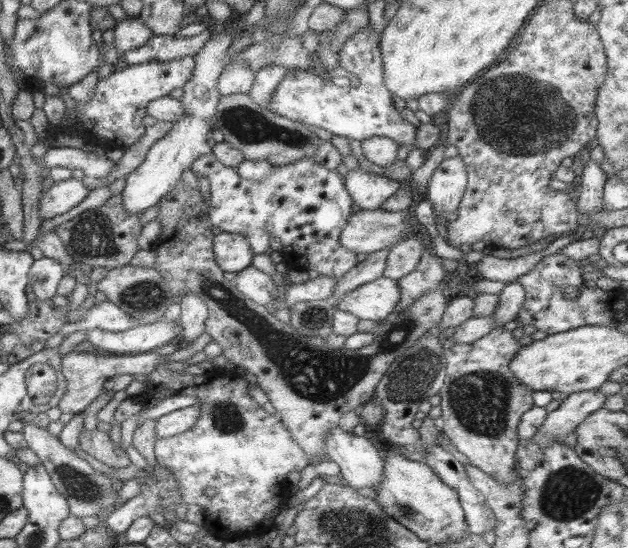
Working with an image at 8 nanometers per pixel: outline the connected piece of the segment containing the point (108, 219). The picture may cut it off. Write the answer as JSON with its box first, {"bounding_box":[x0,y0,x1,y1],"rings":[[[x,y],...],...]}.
{"bounding_box":[53,193,142,270],"rings":[[[119,193],[109,197],[100,207],[86,210],[58,224],[53,230],[76,265],[86,270],[98,266],[109,270],[129,264],[134,253],[138,252],[138,236],[142,227],[140,213],[127,213]]]}

